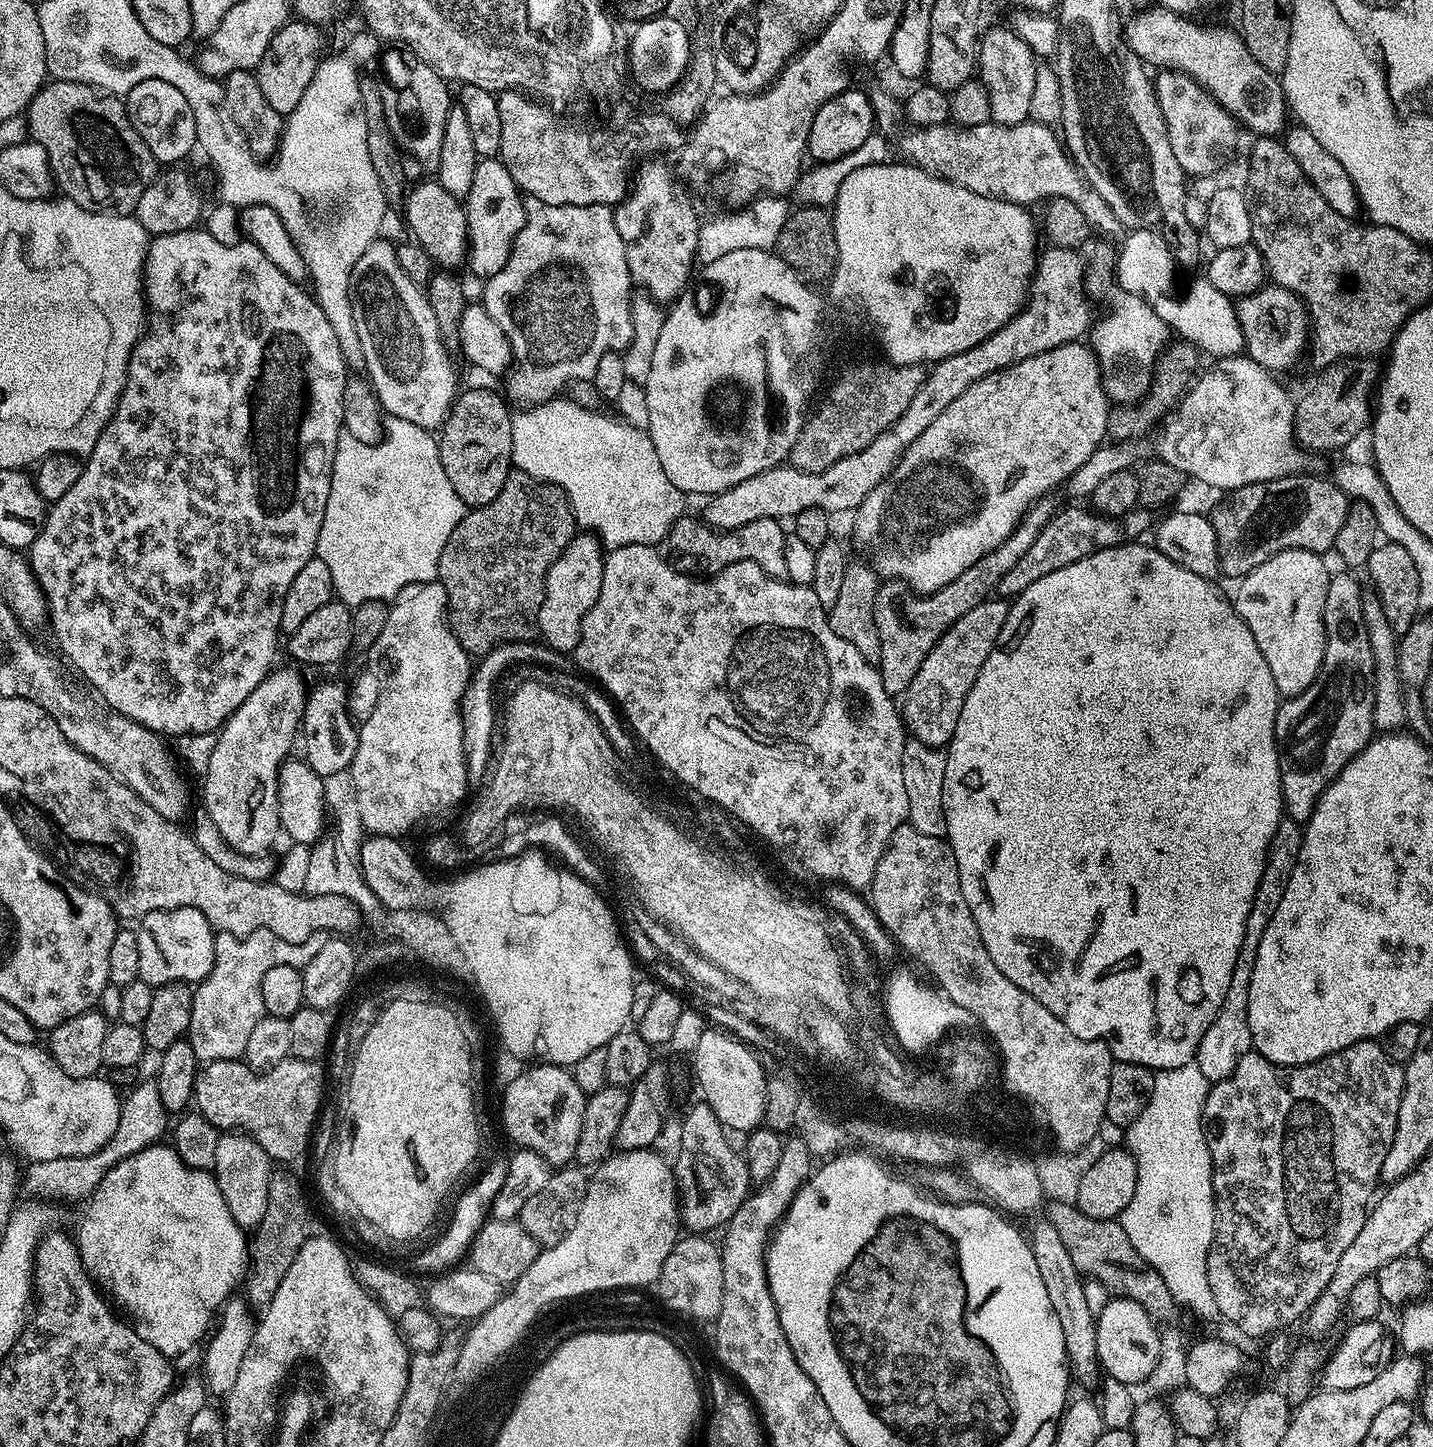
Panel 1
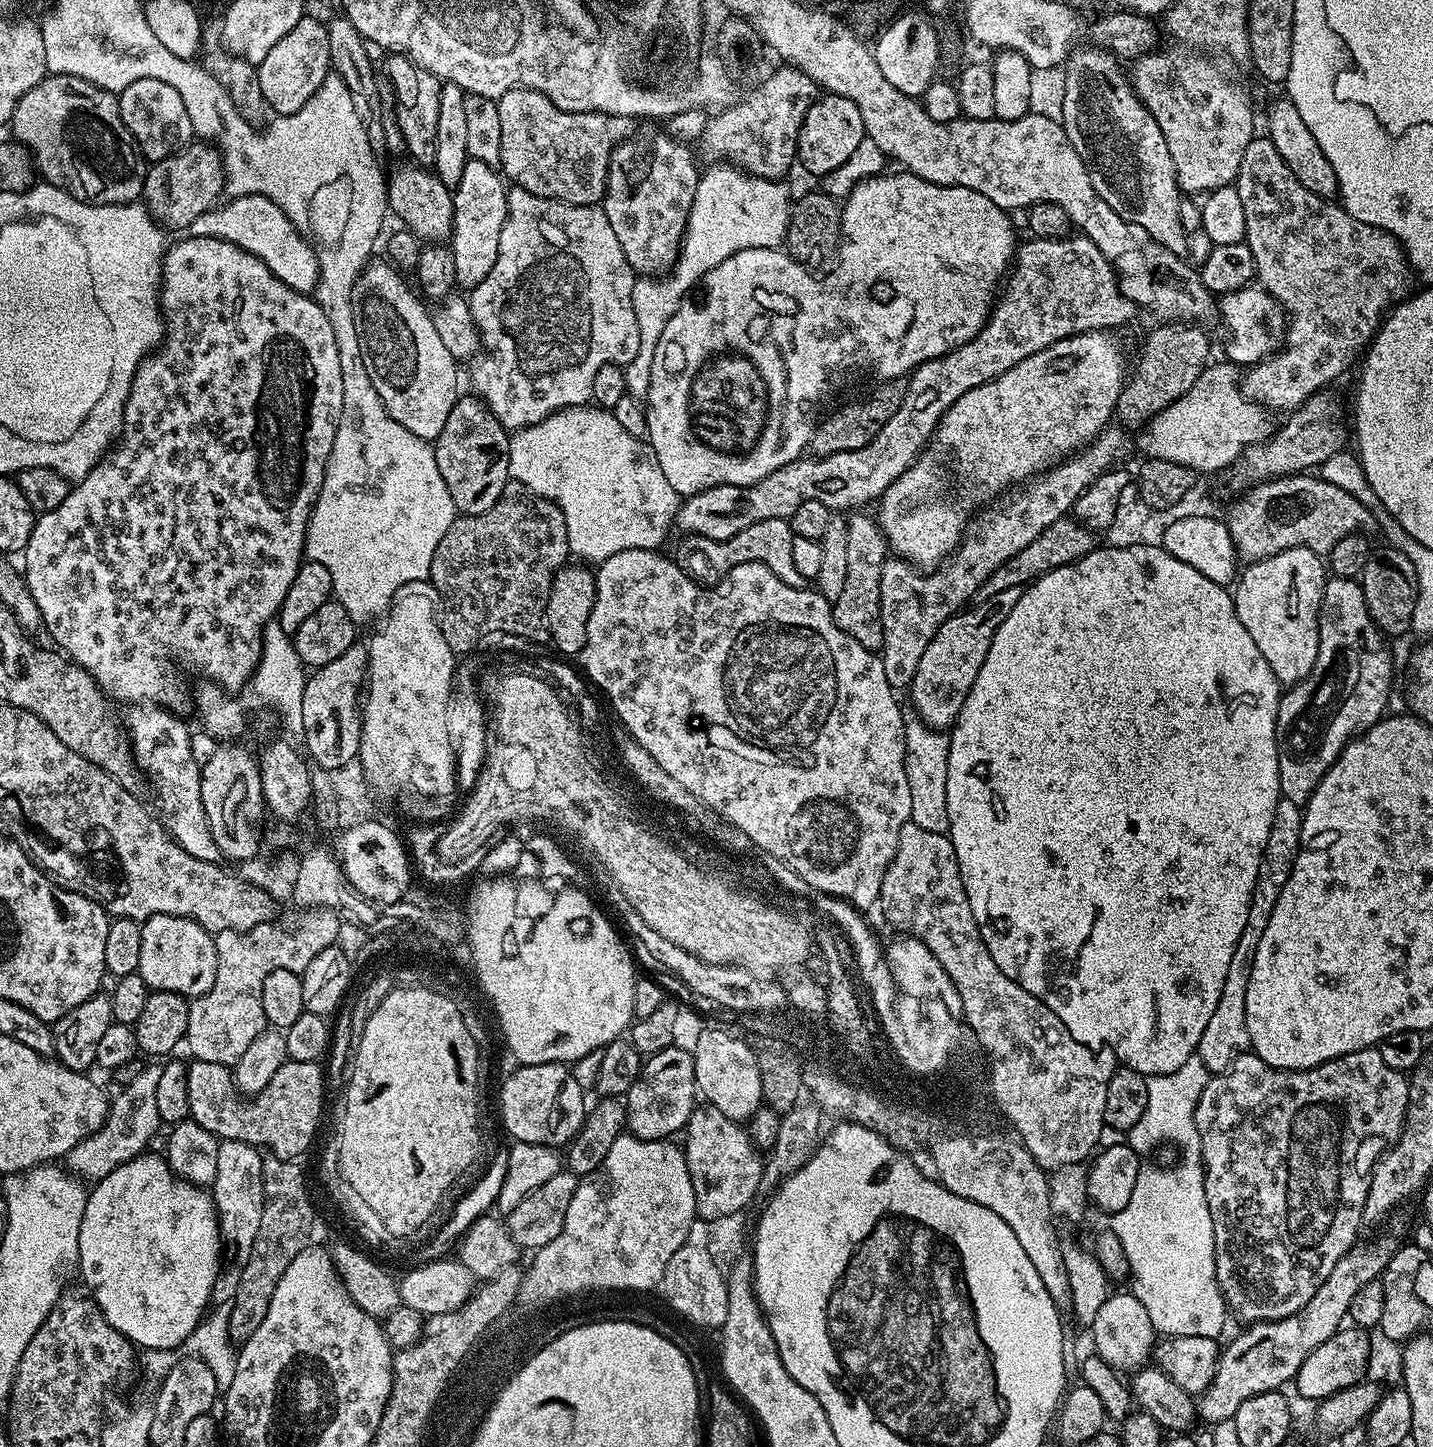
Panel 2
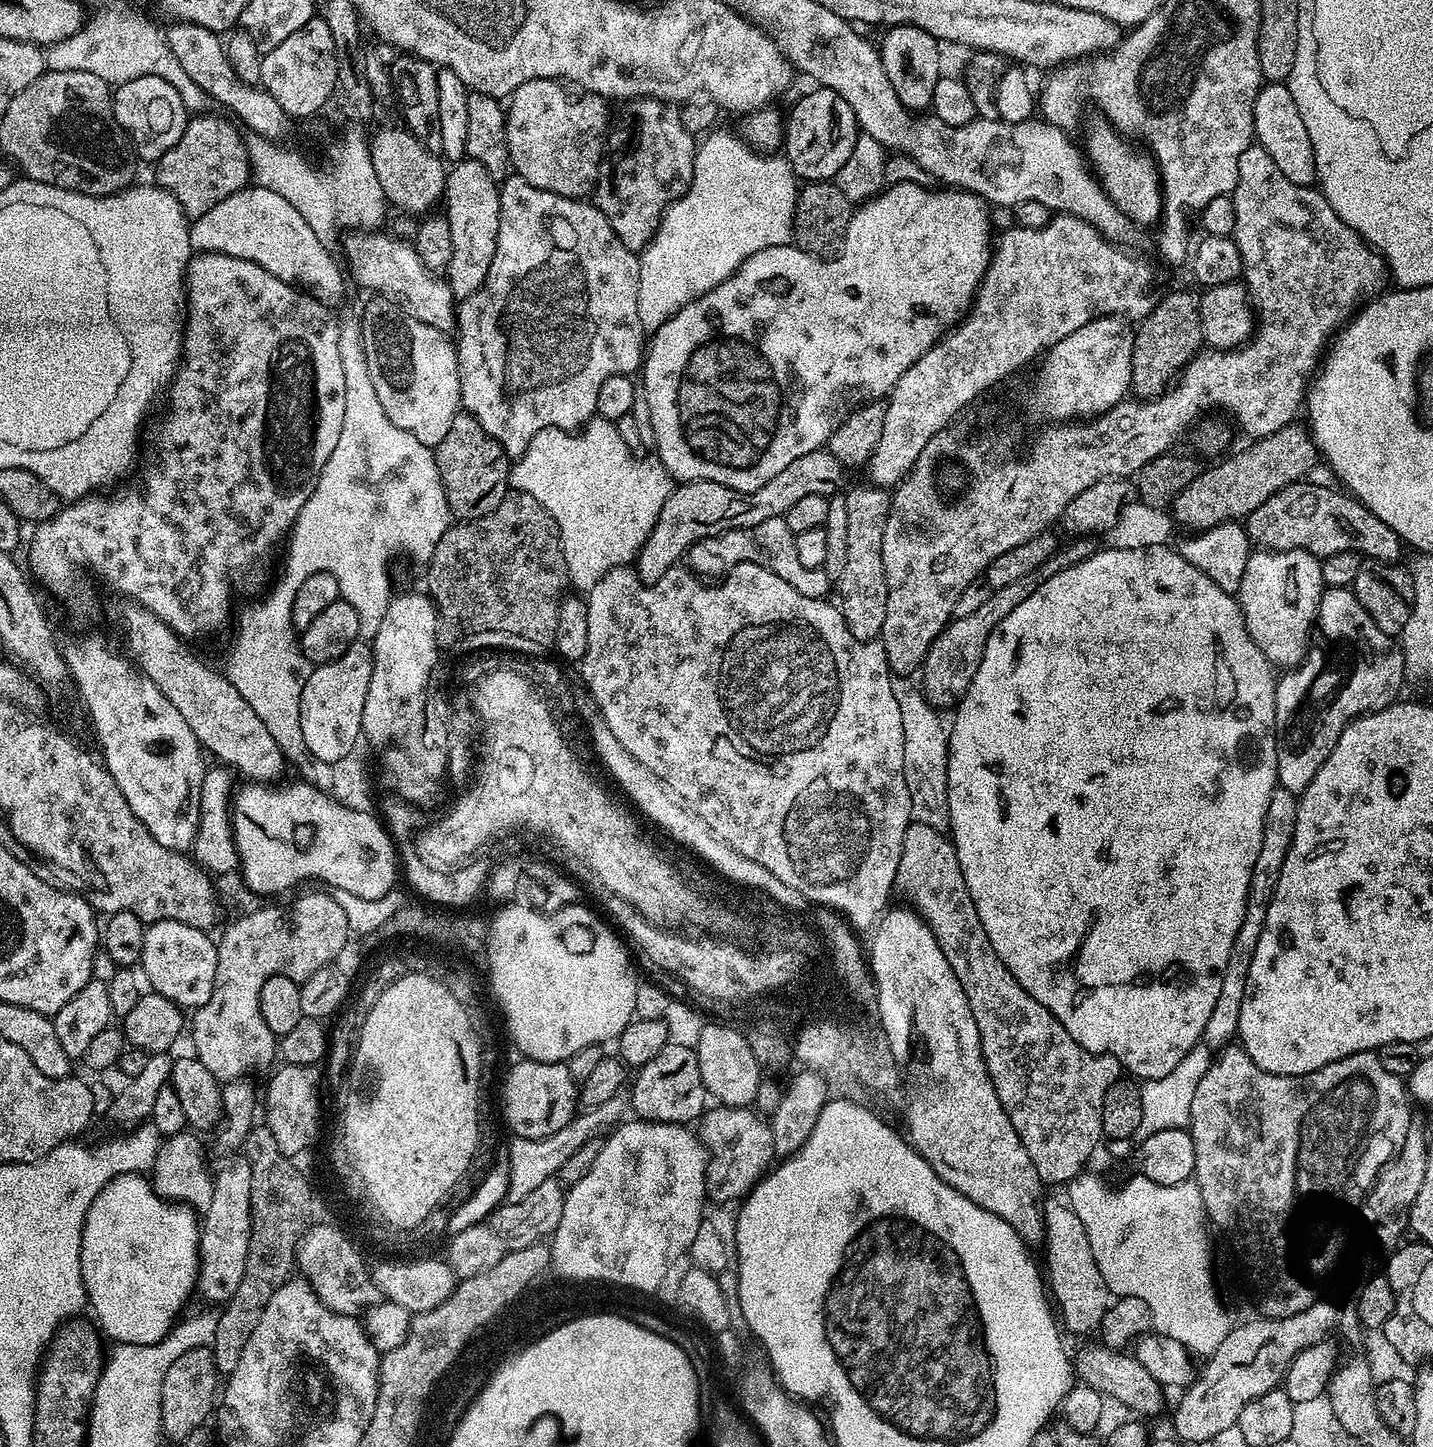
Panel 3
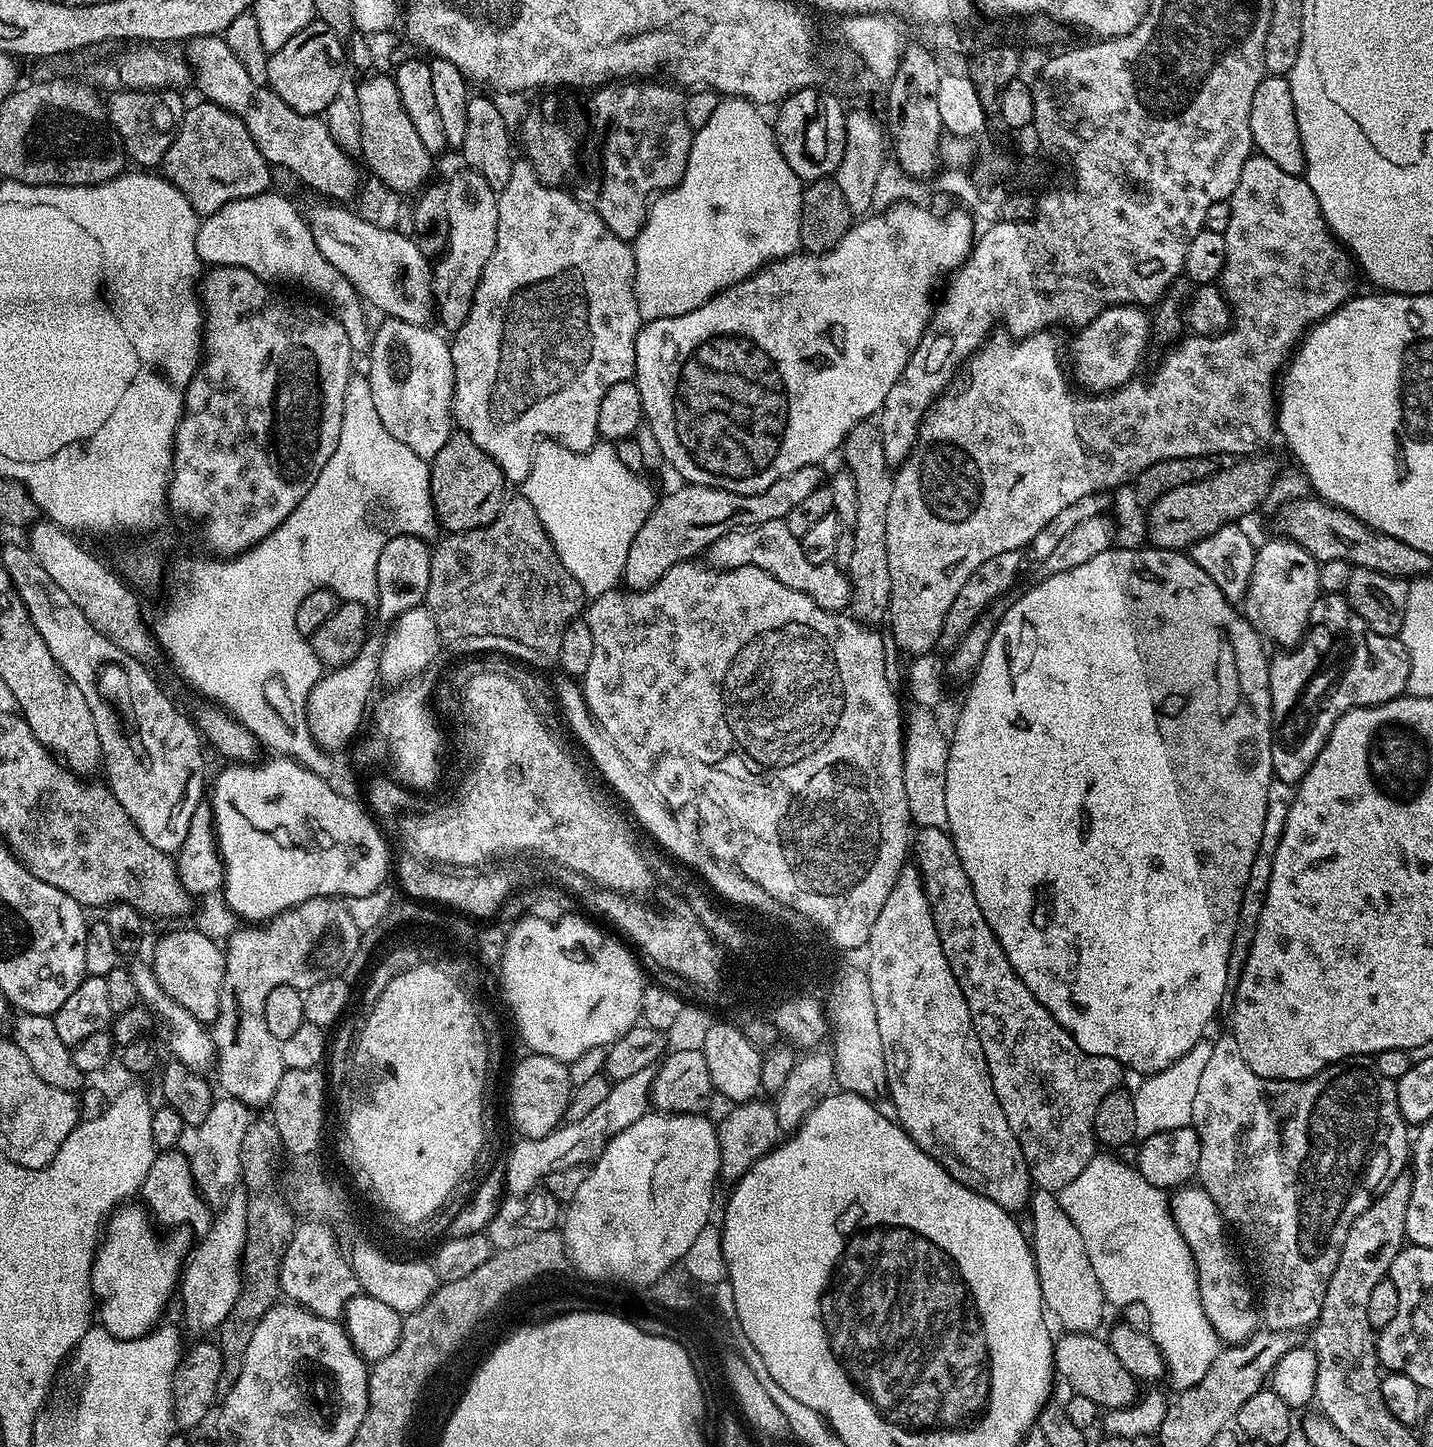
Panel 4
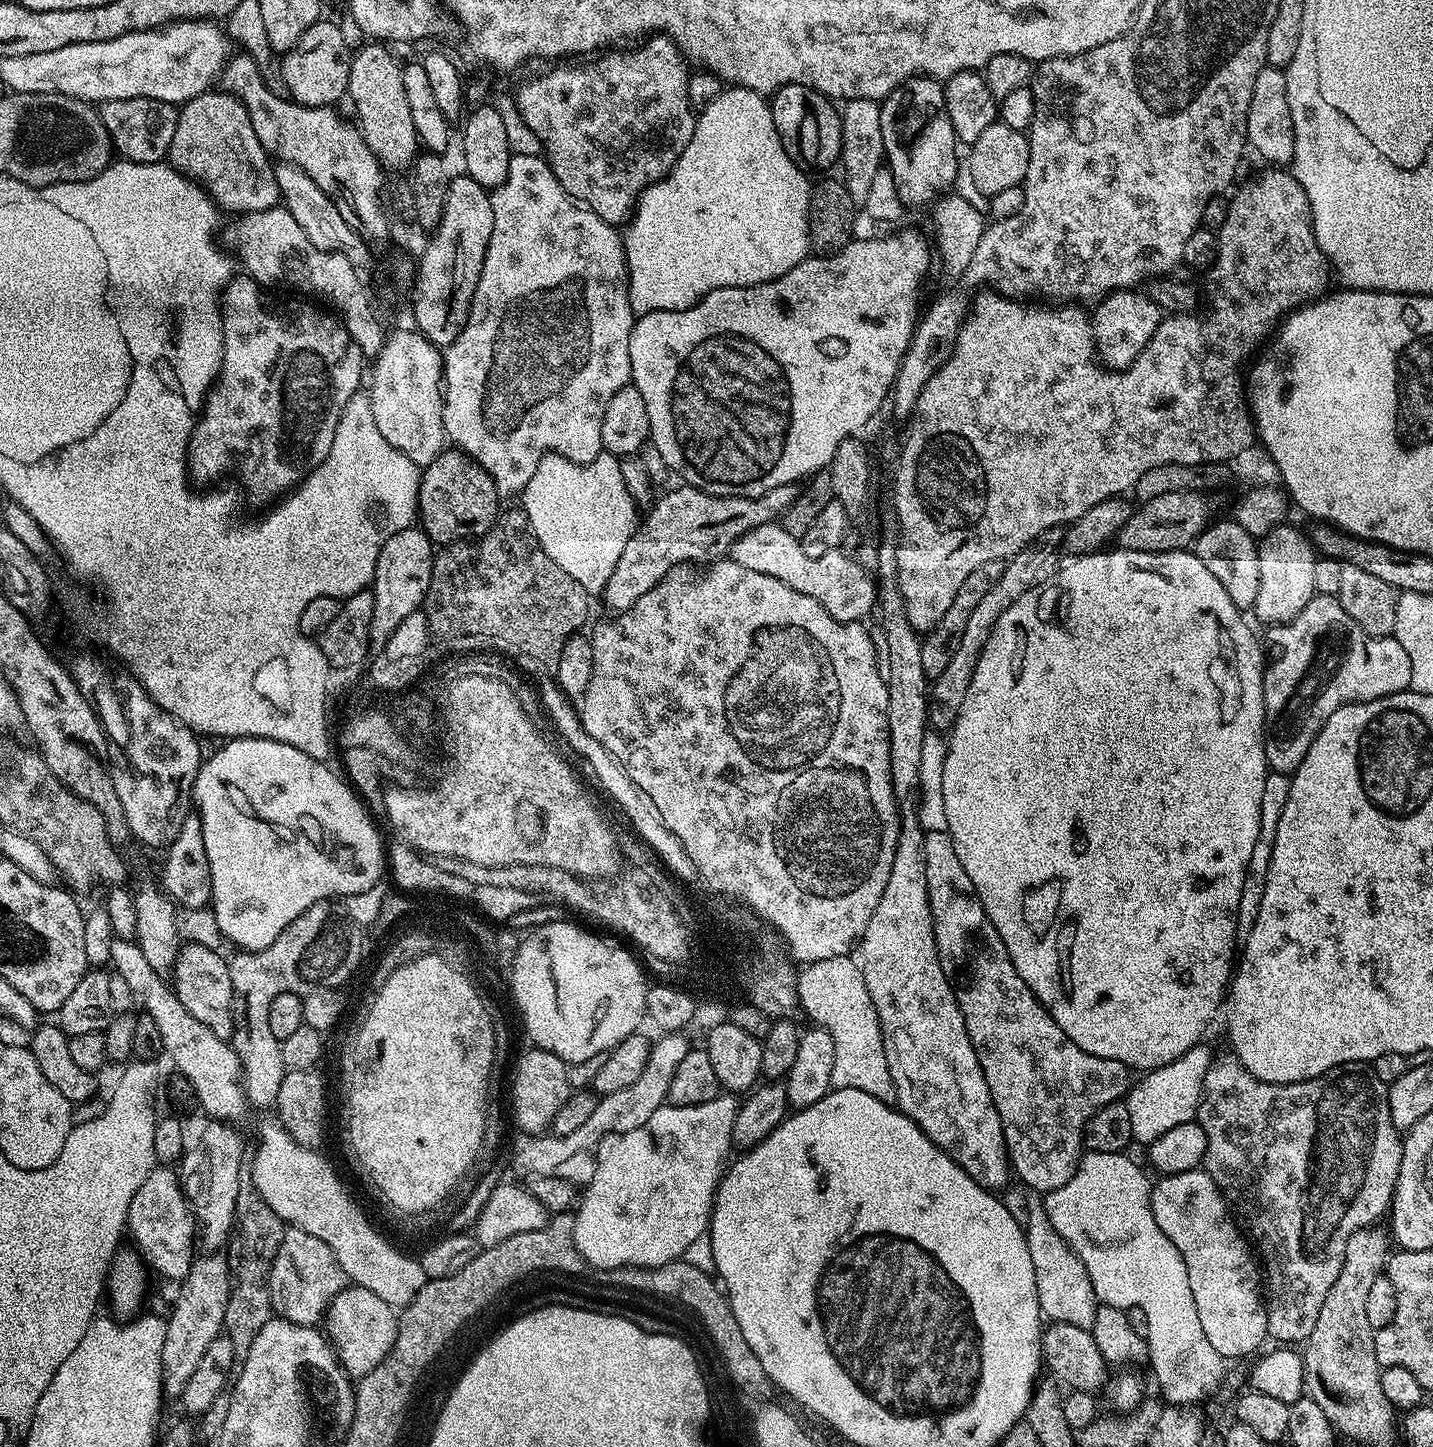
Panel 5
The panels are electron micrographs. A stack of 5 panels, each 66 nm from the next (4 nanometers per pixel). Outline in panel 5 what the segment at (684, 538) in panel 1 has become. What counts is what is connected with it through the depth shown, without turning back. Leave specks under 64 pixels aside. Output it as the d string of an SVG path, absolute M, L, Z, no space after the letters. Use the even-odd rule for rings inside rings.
M780 522L754 526L754 530L739 536L730 549L730 559L738 562L738 566L746 566L746 570L758 570L758 574L770 574L770 578L786 582L790 590L798 590L798 594L806 594L806 598L814 598L814 602L838 618L838 622L855 624L863 621L863 616L878 604L877 581L855 555L837 550L822 554L822 558L810 558L810 554L802 550L799 539L786 534Z

